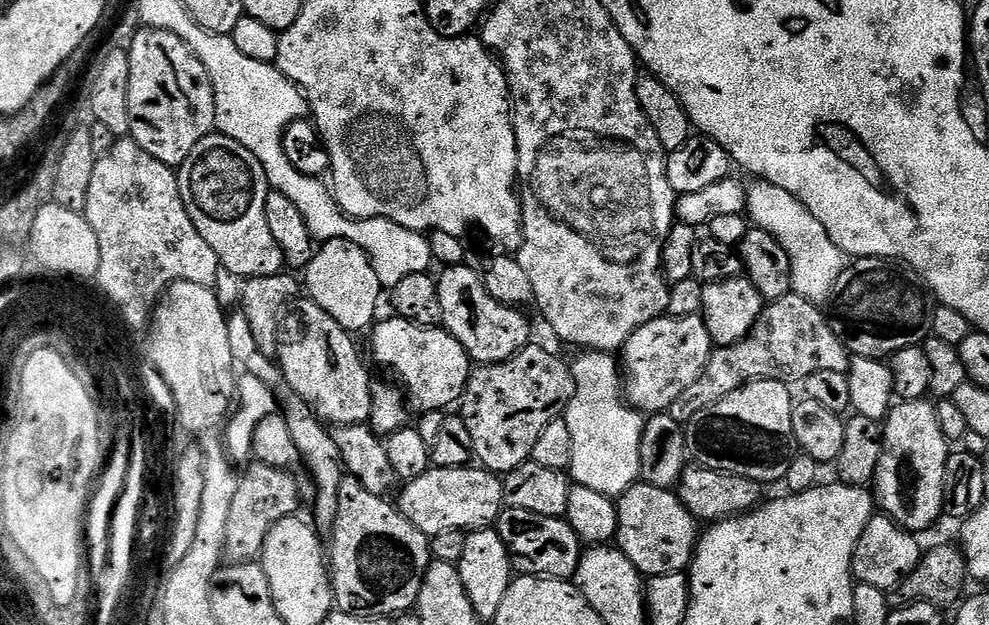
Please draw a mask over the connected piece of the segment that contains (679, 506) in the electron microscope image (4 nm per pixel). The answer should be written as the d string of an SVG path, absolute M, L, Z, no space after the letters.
M637 482L618 497L616 513L618 530L615 547L626 554L626 558L630 558L641 576L651 578L658 574L674 574L685 571L691 565L696 541L702 532L675 491Z

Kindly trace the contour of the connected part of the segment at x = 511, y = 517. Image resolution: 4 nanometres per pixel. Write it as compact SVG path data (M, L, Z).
M505 508L495 522L495 530L506 542L512 567L522 576L546 576L549 580L571 581L575 577L582 542L564 518L546 518L546 514L530 514L530 510Z

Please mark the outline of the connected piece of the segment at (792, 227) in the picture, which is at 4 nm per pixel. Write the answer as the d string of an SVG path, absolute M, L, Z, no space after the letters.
M753 179L747 185L748 206L746 216L755 227L766 230L786 250L792 267L792 292L806 298L812 304L827 305L830 294L834 290L834 282L843 274L846 267L844 252L834 246L830 234L826 234L826 226L794 198L794 194L786 194L782 186L774 186L765 180Z

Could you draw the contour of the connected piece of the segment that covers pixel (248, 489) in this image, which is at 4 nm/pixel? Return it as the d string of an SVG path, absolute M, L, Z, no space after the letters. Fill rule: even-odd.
M252 462L240 476L240 485L234 493L234 502L230 505L230 518L226 521L226 544L224 555L232 562L252 562L264 551L264 543L272 527L288 516L296 516L300 508L300 488L296 485L293 473L287 468L275 468L270 464Z

